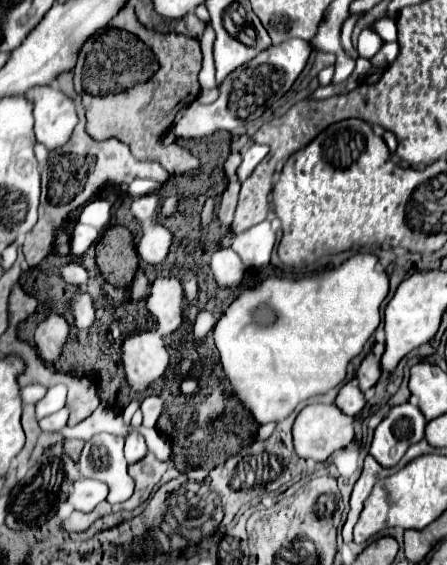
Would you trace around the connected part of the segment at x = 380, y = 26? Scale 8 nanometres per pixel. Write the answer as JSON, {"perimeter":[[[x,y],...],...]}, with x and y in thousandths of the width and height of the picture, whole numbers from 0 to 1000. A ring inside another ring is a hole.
{"perimeter":[[[855,34],[855,37],[846,37],[841,41],[841,58],[850,62],[850,69],[859,73],[859,76],[868,76],[868,73],[888,73],[888,48],[884,34]]]}

